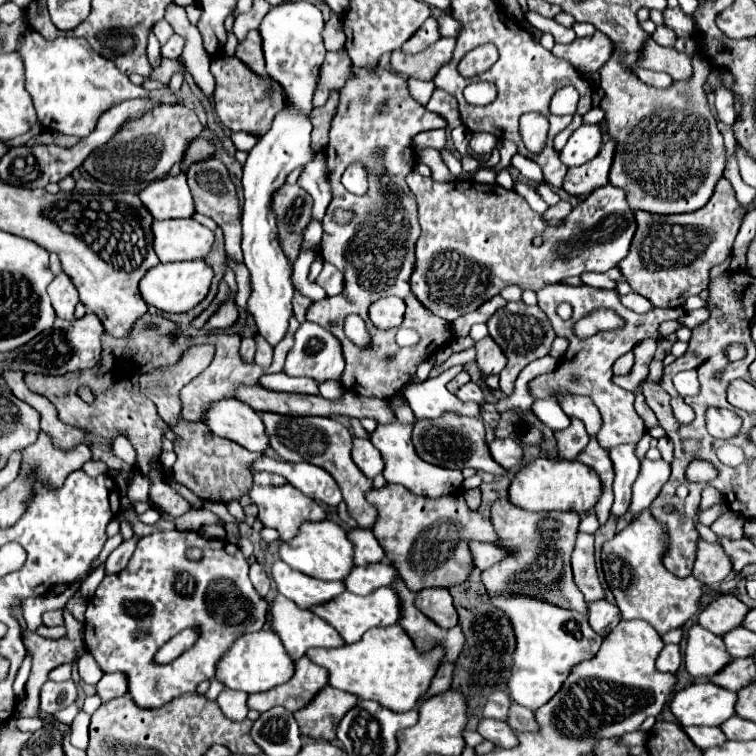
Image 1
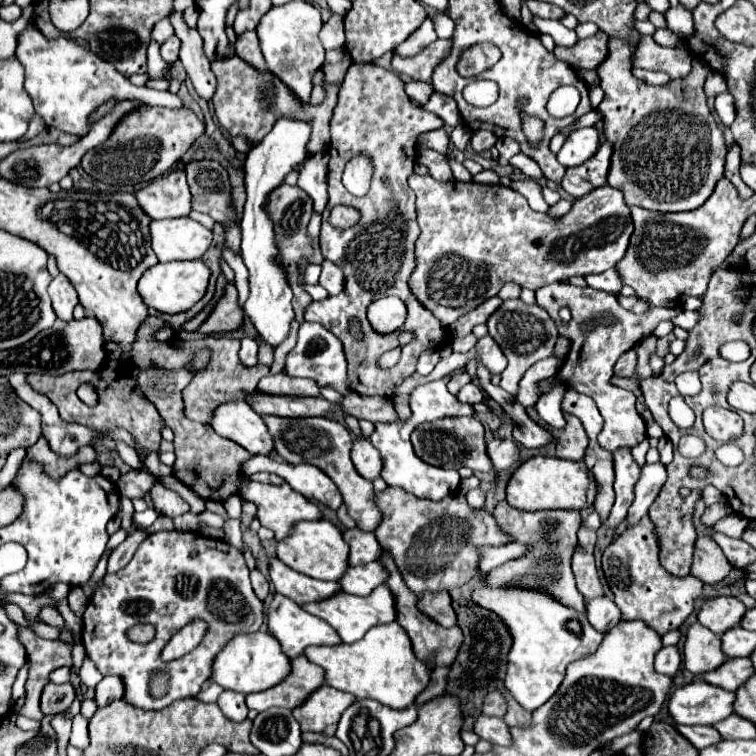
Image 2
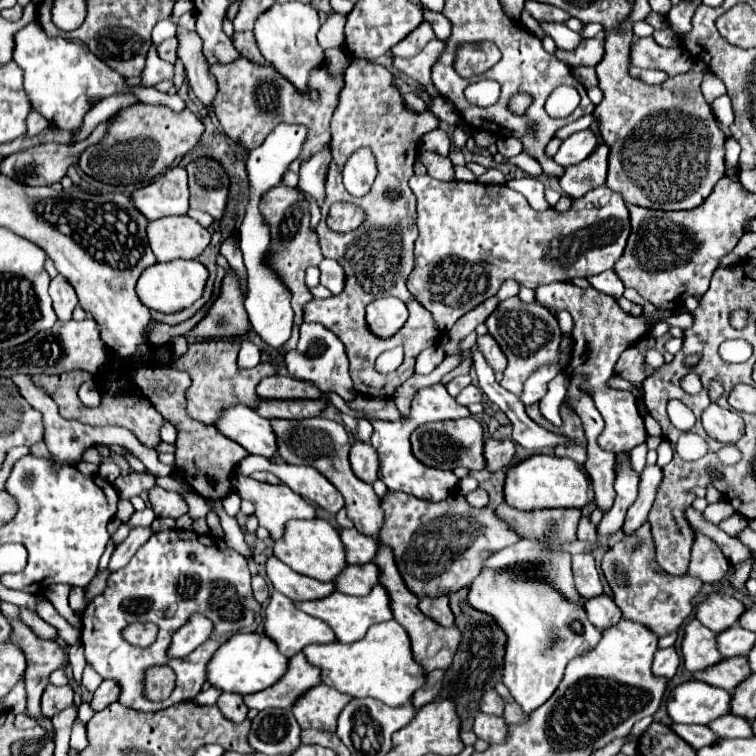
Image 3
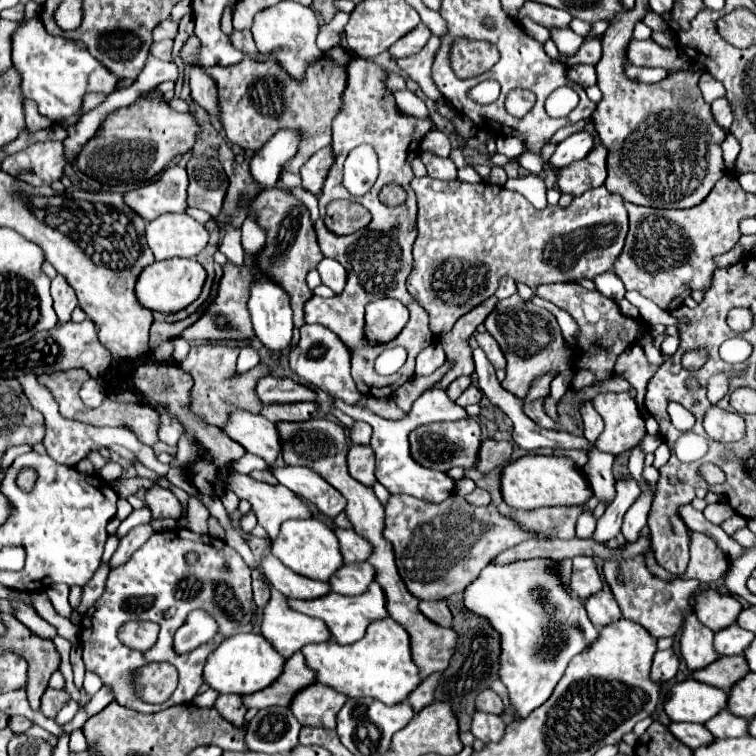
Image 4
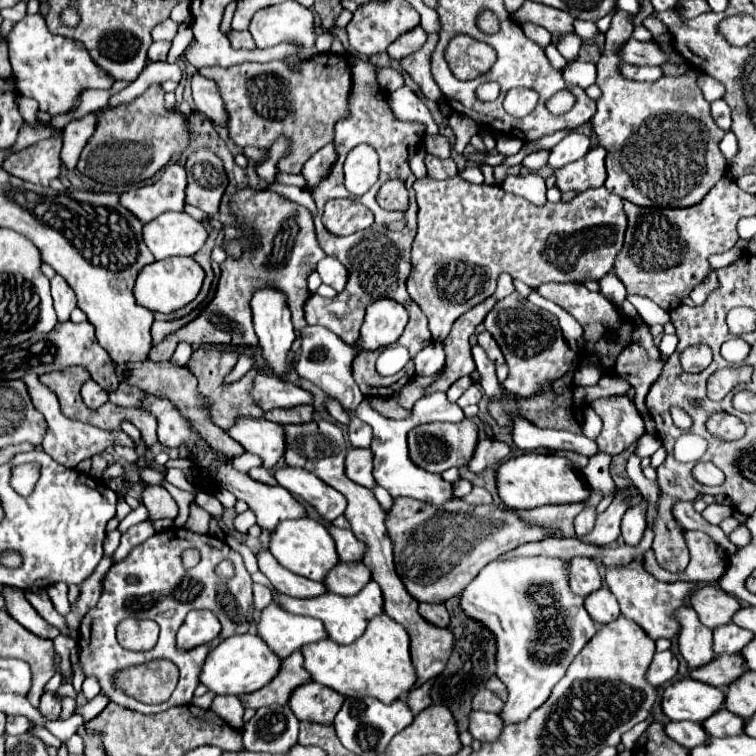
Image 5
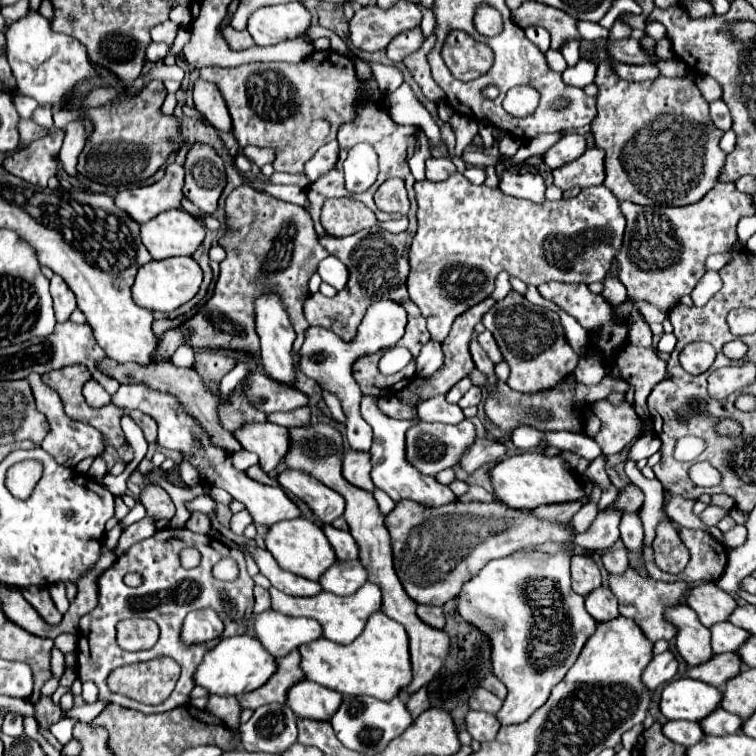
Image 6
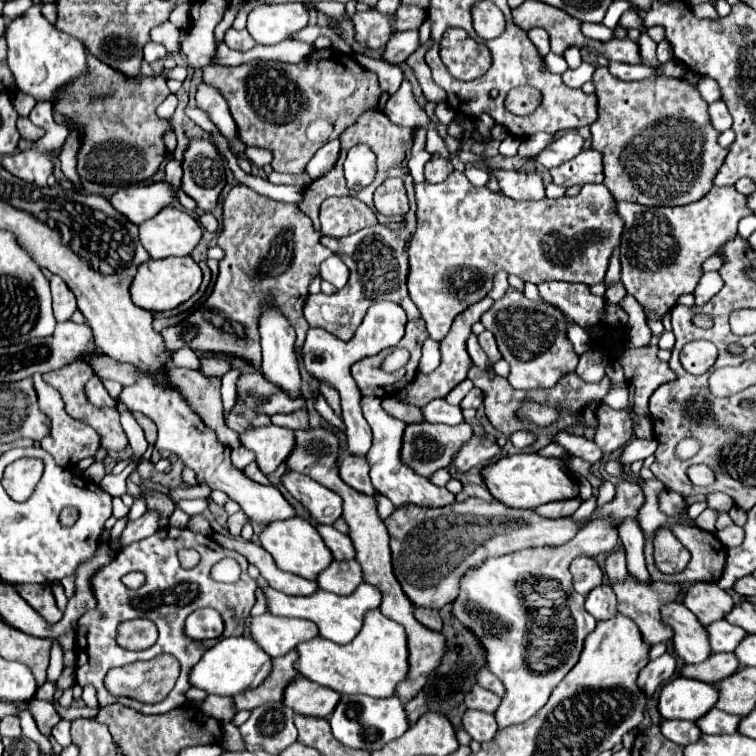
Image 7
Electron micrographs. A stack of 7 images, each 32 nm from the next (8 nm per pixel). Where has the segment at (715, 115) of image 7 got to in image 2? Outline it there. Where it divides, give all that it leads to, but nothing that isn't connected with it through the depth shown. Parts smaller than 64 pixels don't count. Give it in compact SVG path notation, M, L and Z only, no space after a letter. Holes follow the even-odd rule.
M730 92L718 94L714 108L716 108L718 118L720 118L726 126L730 126L730 124L734 122L734 118L736 118L736 108L734 108L734 98L732 98Z

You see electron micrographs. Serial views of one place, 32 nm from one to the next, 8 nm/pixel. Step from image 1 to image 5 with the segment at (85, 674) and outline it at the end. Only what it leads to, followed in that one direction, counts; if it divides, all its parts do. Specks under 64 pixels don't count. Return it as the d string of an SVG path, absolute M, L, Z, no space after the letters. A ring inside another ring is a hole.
M93 676L87 677L82 684L82 692L88 701L92 700L100 692L97 679Z

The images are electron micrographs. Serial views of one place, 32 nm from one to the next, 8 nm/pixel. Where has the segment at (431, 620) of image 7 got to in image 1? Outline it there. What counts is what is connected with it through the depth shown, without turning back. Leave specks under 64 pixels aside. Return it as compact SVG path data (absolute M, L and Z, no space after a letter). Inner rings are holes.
M446 588L420 590L414 598L414 606L432 622L436 622L440 628L452 628L458 624L458 612Z

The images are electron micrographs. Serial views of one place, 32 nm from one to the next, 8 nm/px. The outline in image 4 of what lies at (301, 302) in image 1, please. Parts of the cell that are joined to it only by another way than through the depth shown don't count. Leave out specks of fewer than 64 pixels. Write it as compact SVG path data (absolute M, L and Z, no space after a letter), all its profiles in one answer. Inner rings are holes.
M272 188L264 190L264 194L256 198L256 214L260 214L260 222L268 226L268 250L260 254L260 270L268 270L268 274L272 274L272 278L276 278L276 282L280 282L284 290L288 290L292 298L294 326L300 328L304 324L304 304L312 298L312 292L306 286L306 274L310 268L318 266L318 262L324 258L316 242L310 212L288 190Z

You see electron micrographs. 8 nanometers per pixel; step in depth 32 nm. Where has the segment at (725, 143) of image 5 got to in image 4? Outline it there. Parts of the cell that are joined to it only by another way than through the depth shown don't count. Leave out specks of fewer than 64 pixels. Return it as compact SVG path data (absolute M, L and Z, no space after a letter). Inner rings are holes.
M732 134L726 136L726 142L722 144L722 150L724 150L724 160L726 160L726 174L736 176L734 174L734 162L736 162L736 156L740 152L740 144L736 142L736 138Z

